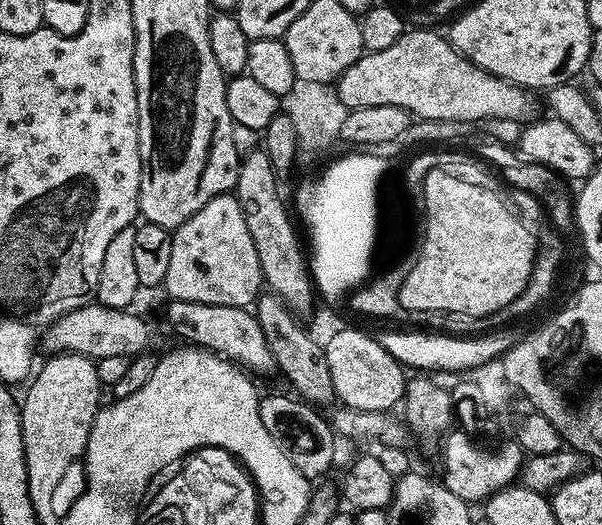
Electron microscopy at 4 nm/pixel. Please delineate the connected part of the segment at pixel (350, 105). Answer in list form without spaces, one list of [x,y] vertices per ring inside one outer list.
[[[408,29],[390,48],[381,52],[365,52],[337,80],[337,93],[348,111],[360,106],[395,105],[419,120],[467,121],[474,124],[493,118],[524,118],[531,102],[528,91],[522,86],[514,86],[503,78],[495,78],[488,70],[475,66],[462,54],[458,54],[446,37],[431,30]]]

